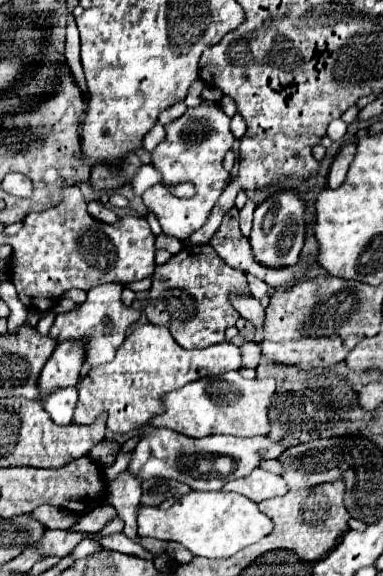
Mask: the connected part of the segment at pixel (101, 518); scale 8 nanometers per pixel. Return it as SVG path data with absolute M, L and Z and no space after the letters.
M102 505L96 507L92 511L86 513L82 516L80 521L78 521L72 531L80 531L84 533L97 533L100 531L106 523L110 523L114 517L116 517L116 509L112 505Z

